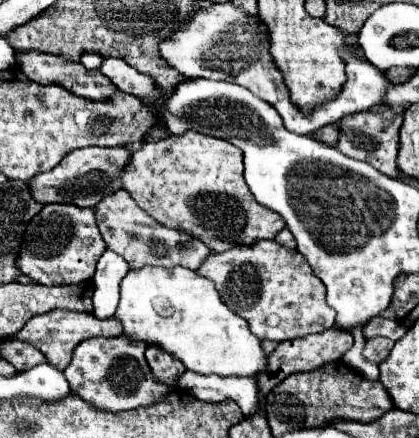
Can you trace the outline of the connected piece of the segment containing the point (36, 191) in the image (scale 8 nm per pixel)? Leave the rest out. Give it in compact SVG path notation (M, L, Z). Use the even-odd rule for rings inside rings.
M86 147L70 151L54 169L36 175L28 181L28 187L32 191L32 197L42 203L72 203L78 207L96 207L100 199L104 199L108 193L114 193L122 189L120 173L126 167L130 159L130 151L126 147Z

